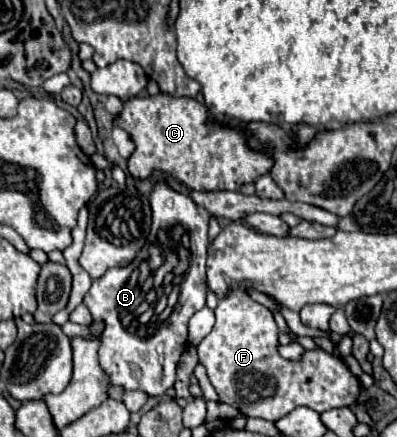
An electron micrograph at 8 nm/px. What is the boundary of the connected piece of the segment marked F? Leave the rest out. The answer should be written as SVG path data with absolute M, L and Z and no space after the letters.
M233 290L219 299L214 313L217 321L213 331L197 345L197 351L199 361L205 365L207 377L223 403L237 407L249 417L267 421L277 421L301 405L323 413L357 403L363 391L361 383L341 357L323 349L305 349L301 361L283 359L277 351L279 331L271 311L253 301L244 291Z

